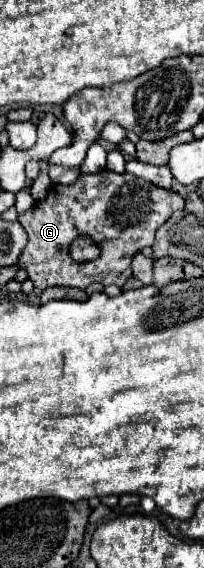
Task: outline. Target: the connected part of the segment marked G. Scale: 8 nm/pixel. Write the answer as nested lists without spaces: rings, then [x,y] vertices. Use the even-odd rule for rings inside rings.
[[[100,170],[98,174],[80,174],[72,186],[60,186],[60,184],[52,186],[44,202],[36,204],[26,214],[18,216],[20,224],[28,232],[28,244],[24,252],[20,254],[18,266],[28,272],[28,278],[34,282],[38,290],[44,290],[50,286],[70,286],[70,288],[86,290],[86,286],[92,282],[100,282],[102,286],[110,286],[110,284],[124,286],[124,282],[132,276],[130,258],[136,252],[140,252],[144,246],[152,246],[156,230],[178,210],[184,210],[184,196],[174,192],[172,188],[168,190],[168,188],[154,186],[128,172],[118,174],[112,170]],[[80,234],[88,234],[90,238],[94,238],[94,242],[100,244],[102,254],[96,260],[90,260],[84,264],[70,260],[68,256],[70,242]]]

